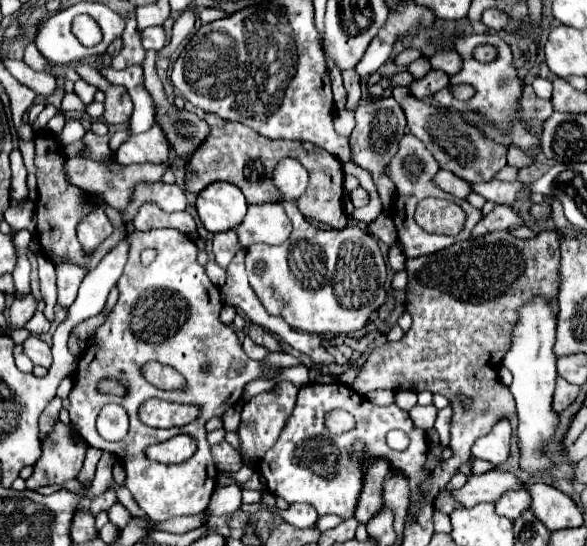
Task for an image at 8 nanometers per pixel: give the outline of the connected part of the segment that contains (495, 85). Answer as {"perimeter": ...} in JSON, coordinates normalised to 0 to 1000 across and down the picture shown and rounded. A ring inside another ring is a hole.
{"perimeter":[[[825,60],[825,64],[794,64],[794,68],[780,68],[773,75],[777,93],[787,101],[790,108],[790,123],[780,137],[773,137],[773,152],[770,156],[804,156],[811,163],[807,178],[801,178],[797,185],[784,185],[773,174],[767,174],[767,159],[756,159],[753,167],[746,167],[739,174],[743,189],[753,196],[773,196],[780,203],[818,203],[835,225],[845,225],[852,236],[859,236],[862,247],[869,247],[869,258],[882,269],[917,269],[920,258],[913,258],[913,251],[896,236],[896,229],[886,222],[886,174],[889,174],[889,148],[879,137],[879,123],[872,119],[872,93],[862,82],[862,75],[845,64],[845,60]],[[835,79],[838,86],[845,86],[848,104],[845,112],[835,115],[818,115],[807,108],[807,90],[814,82],[828,82]]]}

